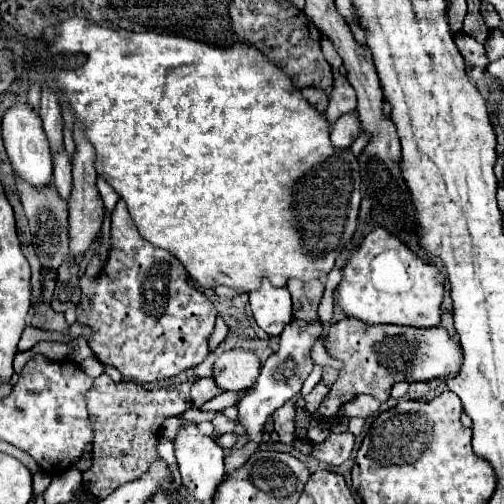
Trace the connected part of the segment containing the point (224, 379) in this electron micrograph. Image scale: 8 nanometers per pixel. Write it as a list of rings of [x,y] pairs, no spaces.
[[[232,349],[216,359],[212,367],[212,379],[218,381],[224,391],[240,391],[254,385],[256,377],[260,375],[260,367],[262,363],[254,351]]]

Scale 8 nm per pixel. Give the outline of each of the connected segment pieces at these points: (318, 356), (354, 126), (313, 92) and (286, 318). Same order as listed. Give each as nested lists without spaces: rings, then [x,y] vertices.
[[[318,339],[318,341],[316,341],[314,344],[314,349],[312,349],[312,359],[314,363],[317,365],[328,366],[336,370],[340,370],[343,367],[343,362],[331,358],[327,354],[322,341],[322,339]]]
[[[344,113],[332,127],[332,143],[334,147],[350,147],[352,141],[358,137],[358,127],[360,127],[360,119],[358,113]]]
[[[308,87],[308,89],[304,89],[302,91],[302,95],[320,111],[320,113],[324,113],[326,111],[326,107],[328,107],[328,97],[326,97],[326,93],[322,91],[322,89],[316,89],[316,87]]]
[[[268,279],[262,281],[258,291],[250,293],[252,315],[270,337],[280,335],[292,321],[292,301],[286,287],[274,287]]]

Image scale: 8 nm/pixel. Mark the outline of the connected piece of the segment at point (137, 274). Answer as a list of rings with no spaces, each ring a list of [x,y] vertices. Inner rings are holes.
[[[120,199],[112,211],[108,261],[98,277],[84,277],[80,281],[80,287],[90,305],[86,309],[82,309],[80,305],[76,307],[76,323],[92,329],[88,345],[96,359],[104,365],[120,369],[126,379],[134,379],[138,383],[168,379],[178,375],[180,371],[200,365],[208,357],[208,339],[212,335],[216,319],[212,301],[208,301],[208,297],[200,293],[194,283],[190,283],[186,269],[180,265],[180,261],[176,261],[172,253],[158,249],[150,241],[140,237],[124,199]]]

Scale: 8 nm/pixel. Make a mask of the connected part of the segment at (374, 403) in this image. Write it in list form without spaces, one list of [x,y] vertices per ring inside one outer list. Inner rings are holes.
[[[358,395],[352,401],[348,401],[346,405],[342,405],[340,415],[346,415],[348,419],[352,419],[352,417],[366,419],[366,417],[374,415],[378,409],[380,409],[380,401],[376,397],[372,397],[372,395]]]

